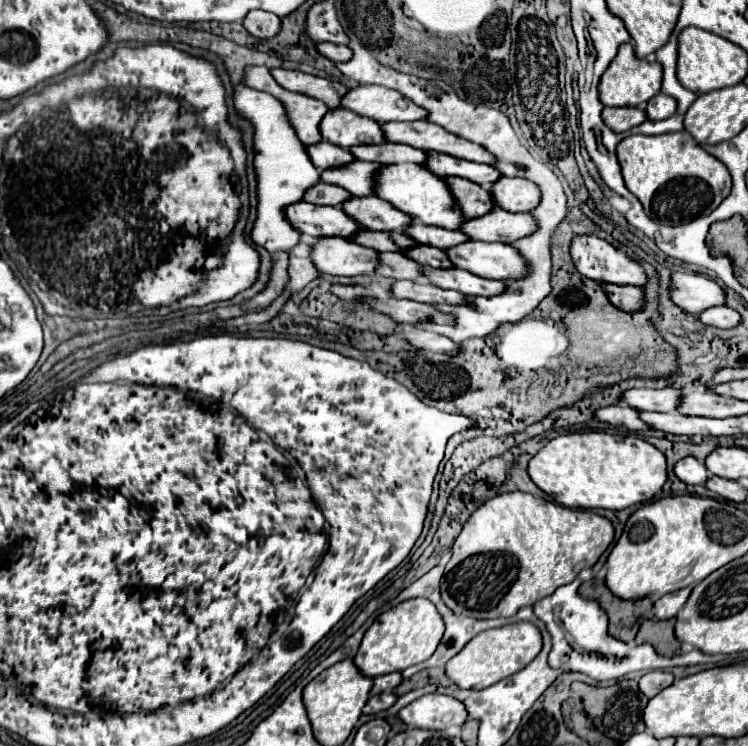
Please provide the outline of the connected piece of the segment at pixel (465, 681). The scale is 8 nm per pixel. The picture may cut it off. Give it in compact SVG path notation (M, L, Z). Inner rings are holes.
M518 622L518 624L506 624L502 628L492 628L486 632L476 634L458 656L452 656L450 662L446 662L446 676L458 684L460 688L488 688L490 684L500 682L502 678L508 678L528 666L538 652L542 650L542 636L538 628L530 622Z

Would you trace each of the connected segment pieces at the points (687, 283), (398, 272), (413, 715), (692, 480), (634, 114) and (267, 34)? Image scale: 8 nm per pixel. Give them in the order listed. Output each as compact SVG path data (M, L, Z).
M676 270L670 276L670 300L682 310L698 314L706 308L722 306L724 290L702 274Z
M378 252L378 272L380 276L390 276L394 280L416 280L422 274L422 268L402 256L402 254L390 254L390 252Z
M426 694L398 712L406 726L424 730L444 730L448 726L462 726L468 712L462 702L444 694Z
M682 458L680 462L674 464L672 472L684 484L704 484L706 478L708 478L706 466L700 460L696 460L696 458Z
M604 108L602 120L614 132L626 132L626 130L642 124L646 120L646 114L642 108Z
M250 10L250 14L246 14L242 24L252 36L258 38L272 38L280 30L280 18L276 14L262 12L262 10Z

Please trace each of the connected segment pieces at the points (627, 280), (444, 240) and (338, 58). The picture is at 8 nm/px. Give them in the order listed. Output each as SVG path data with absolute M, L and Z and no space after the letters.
M574 236L570 244L570 258L576 270L592 280L632 286L642 286L646 282L644 270L636 262L596 236Z
M412 222L412 226L406 228L406 234L410 234L410 238L414 238L420 244L436 246L440 250L446 250L450 246L456 246L456 244L462 244L468 240L468 236L464 232L442 230L442 228L426 226L426 224L418 224L418 222Z
M316 42L318 52L326 58L330 58L332 62L346 62L350 60L352 52L348 46L338 46L338 44L330 44L330 42Z

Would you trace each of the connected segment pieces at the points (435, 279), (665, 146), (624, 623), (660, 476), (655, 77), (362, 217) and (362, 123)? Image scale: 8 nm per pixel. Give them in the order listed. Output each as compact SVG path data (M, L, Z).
M426 266L426 278L430 284L446 290L456 290L462 294L474 296L496 296L504 292L504 284L500 280L486 280L478 278L466 270L452 268L452 270L434 270Z
M686 130L658 136L628 136L618 144L616 156L626 188L642 202L654 222L666 226L686 224L698 216L710 214L732 188L728 168L696 144Z
M582 582L582 586L578 588L582 598L594 598L600 602L600 606L606 610L608 614L608 630L614 638L622 640L622 642L632 642L638 630L638 620L644 614L646 602L648 600L634 600L634 602L626 602L618 596L614 596L610 590L606 590L606 586L602 588L602 584L596 582Z
M574 432L550 440L534 458L530 458L528 474L540 490L562 506L622 510L648 502L662 490L662 484L666 482L666 458L642 438L604 432Z
M622 44L618 48L616 58L610 62L606 72L602 74L598 82L598 92L600 92L600 102L604 106L624 107L643 105L660 92L662 84L662 66L658 62L646 62L634 56L634 50L630 44Z
M350 196L346 202L342 202L342 210L368 230L392 232L392 230L404 230L410 224L410 216L402 214L392 204L376 196L368 196L368 198Z
M346 108L326 112L326 118L322 118L322 138L342 148L384 142L378 122Z

